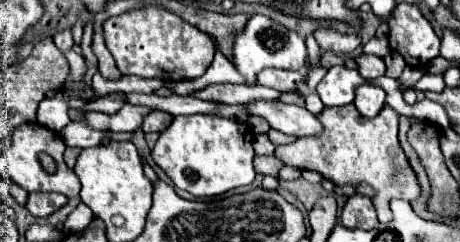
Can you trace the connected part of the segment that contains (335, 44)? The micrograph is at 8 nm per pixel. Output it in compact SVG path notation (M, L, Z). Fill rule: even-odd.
M319 27L315 31L315 39L319 43L319 47L323 51L339 51L339 53L347 53L353 51L361 45L361 37L359 35L343 35L331 27Z

